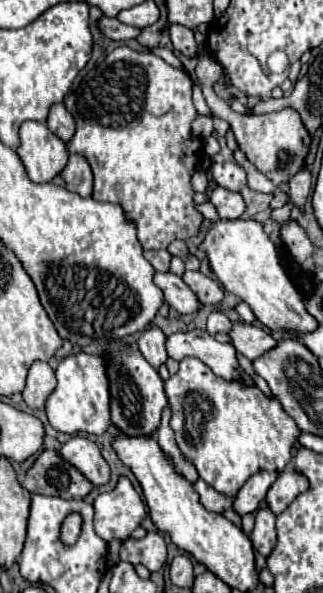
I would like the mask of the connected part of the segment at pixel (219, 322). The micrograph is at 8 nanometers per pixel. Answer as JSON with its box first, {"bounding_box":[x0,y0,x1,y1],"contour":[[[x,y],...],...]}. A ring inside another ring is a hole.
{"bounding_box":[207,312,231,336],"contour":[[[211,312],[207,318],[207,332],[213,336],[217,332],[229,332],[229,326],[231,326],[231,320],[221,312]]]}

